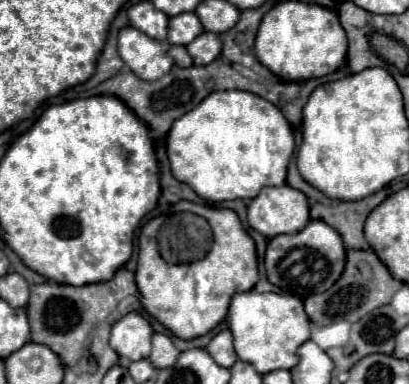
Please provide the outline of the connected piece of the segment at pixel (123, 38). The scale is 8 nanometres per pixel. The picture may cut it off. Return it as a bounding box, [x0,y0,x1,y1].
[118,25,174,81]

